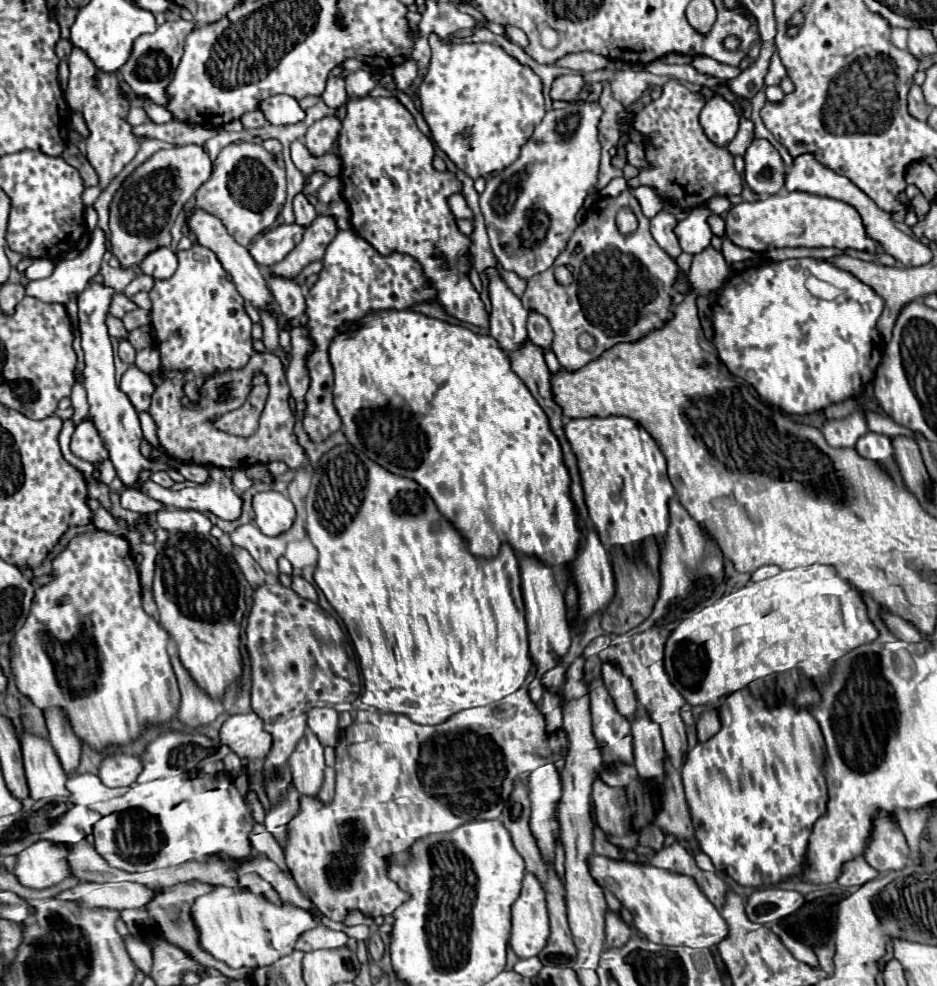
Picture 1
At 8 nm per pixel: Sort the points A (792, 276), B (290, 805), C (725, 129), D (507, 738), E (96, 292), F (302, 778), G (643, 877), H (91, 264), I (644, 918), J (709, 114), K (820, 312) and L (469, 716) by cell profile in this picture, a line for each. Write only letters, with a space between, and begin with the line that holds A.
A K
B
C J
D L
E
F
G I
H

